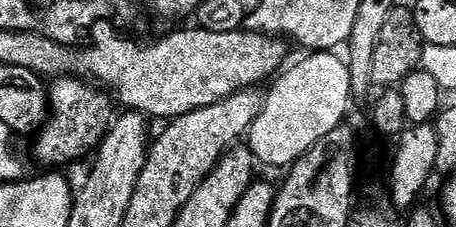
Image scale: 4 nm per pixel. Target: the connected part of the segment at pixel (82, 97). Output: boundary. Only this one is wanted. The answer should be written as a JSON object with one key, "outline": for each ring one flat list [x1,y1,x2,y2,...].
{"outline":[[80,77,51,80,47,92,48,114,35,136,36,148,32,155,44,169,64,169,67,163,76,163,88,154,89,158,99,148,100,140,107,135,114,119,114,103,107,94,101,93,91,82]]}

